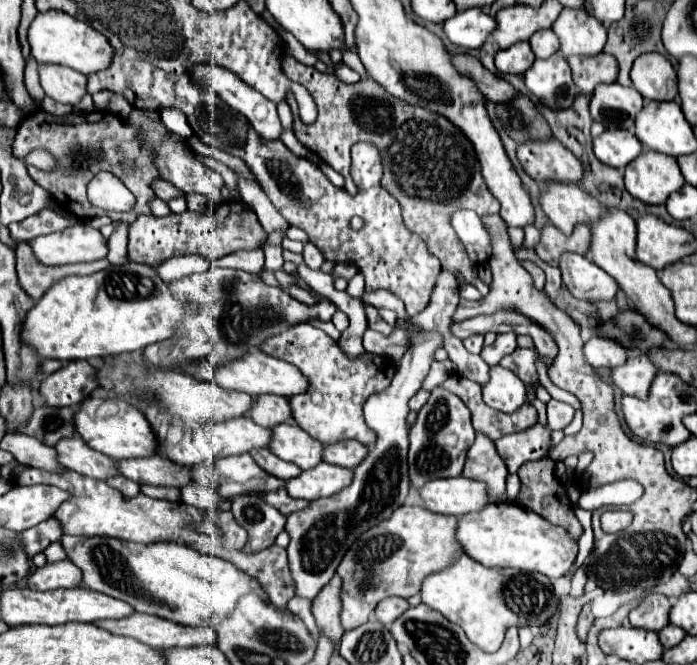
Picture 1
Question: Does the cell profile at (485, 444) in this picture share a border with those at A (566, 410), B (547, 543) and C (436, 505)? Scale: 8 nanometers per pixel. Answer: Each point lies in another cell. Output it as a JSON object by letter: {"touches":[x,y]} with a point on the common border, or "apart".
{"A":"apart","B":{"touches":[497,501]},"C":{"touches":[479,481]}}

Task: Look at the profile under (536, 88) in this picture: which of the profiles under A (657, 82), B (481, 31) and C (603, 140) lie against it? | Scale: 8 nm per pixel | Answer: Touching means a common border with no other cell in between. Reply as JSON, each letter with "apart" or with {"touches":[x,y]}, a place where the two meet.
{"A":"apart","B":"apart","C":"apart"}

